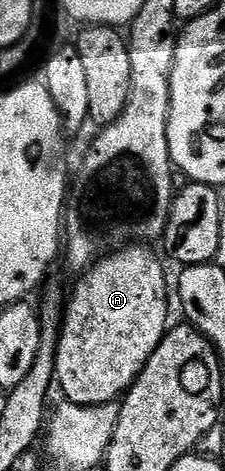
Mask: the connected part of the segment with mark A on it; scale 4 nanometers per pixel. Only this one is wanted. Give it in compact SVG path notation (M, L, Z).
M142 244L116 250L99 258L89 270L81 275L74 295L69 295L64 306L62 328L58 331L56 352L56 386L62 389L62 398L78 406L99 406L105 402L121 399L134 385L140 372L148 364L152 352L160 344L167 331L168 292L167 269L162 268L163 259L153 254L153 249Z

